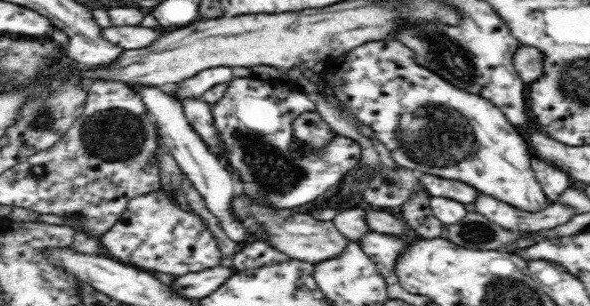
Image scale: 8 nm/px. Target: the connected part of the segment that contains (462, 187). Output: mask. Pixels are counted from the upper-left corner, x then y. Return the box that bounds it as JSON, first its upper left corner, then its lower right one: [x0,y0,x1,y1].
[418,173,481,204]

